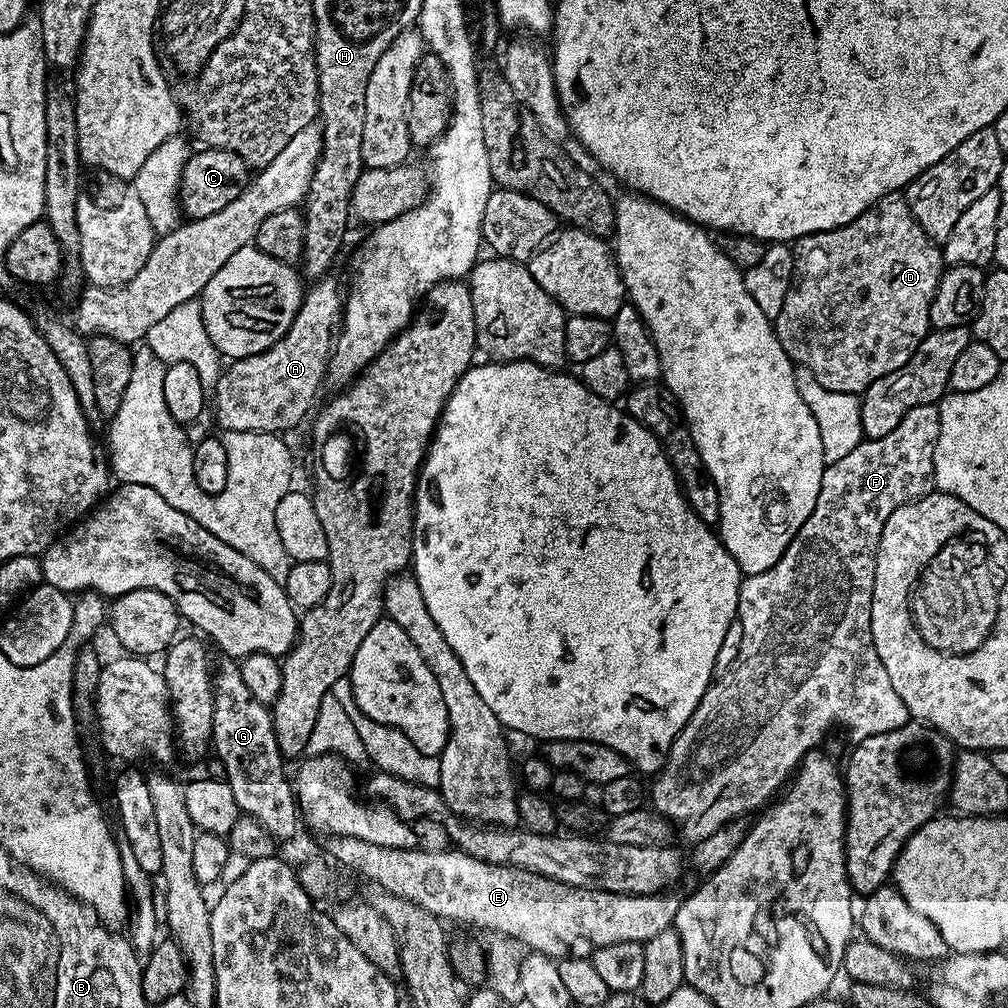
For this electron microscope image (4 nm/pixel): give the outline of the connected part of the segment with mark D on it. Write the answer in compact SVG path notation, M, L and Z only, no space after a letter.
M899 191L887 192L846 226L801 236L794 244L796 272L774 327L793 365L810 370L822 386L835 392L863 394L878 378L906 366L930 331L930 302L946 265L941 249L914 218Z

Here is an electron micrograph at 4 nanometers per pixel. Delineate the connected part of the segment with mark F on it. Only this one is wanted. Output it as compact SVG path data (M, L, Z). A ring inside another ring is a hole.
M936 404L914 406L914 410L910 410L910 414L906 414L906 418L902 418L902 422L898 422L898 426L894 426L894 430L886 434L886 438L865 439L857 448L850 450L846 458L838 458L838 462L827 465L822 474L818 502L810 518L806 518L802 530L798 530L790 546L786 546L780 561L762 574L744 576L741 579L736 614L742 624L743 635L738 658L734 659L732 668L724 676L719 677L708 687L702 702L698 702L694 714L672 743L672 749L668 751L664 767L655 773L653 780L656 781L650 784L651 807L659 815L667 817L677 829L680 827L680 832L686 839L692 840L691 842L705 840L732 820L747 817L749 815L747 812L752 812L755 808L763 809L776 796L775 792L780 787L785 787L786 781L797 771L801 760L808 753L820 748L819 744L823 742L824 735L832 727L845 728L853 736L853 741L859 742L874 734L886 734L890 730L898 730L898 726L909 723L908 708L902 702L902 698L898 698L898 690L894 690L894 685L890 682L890 674L886 674L886 666L882 666L882 658L878 658L878 650L872 645L870 606L874 594L874 566L878 542L882 538L882 526L886 526L886 518L890 518L890 514L894 514L898 506L918 500L933 491L934 446L938 446L939 429L940 409Z

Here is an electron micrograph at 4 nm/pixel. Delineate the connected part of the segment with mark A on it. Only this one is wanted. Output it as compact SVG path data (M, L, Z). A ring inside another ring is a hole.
M321 278L311 285L312 289L309 287L305 291L304 298L300 302L300 309L298 314L292 320L292 325L290 330L286 330L286 334L282 338L278 338L278 342L274 342L274 346L270 346L262 354L254 354L253 356L247 356L241 360L233 360L221 371L220 380L217 382L214 391L210 396L210 404L216 407L216 420L221 424L221 429L224 432L230 431L264 431L264 432L273 432L277 434L287 434L286 432L290 431L291 428L296 428L304 419L309 416L313 411L312 403L316 400L316 395L320 392L320 387L325 387L326 377L328 375L328 360L332 357L332 345L340 331L340 325L342 323L342 313L344 311L344 297L345 293L342 291L342 288L339 288L336 284L331 284L331 279Z

